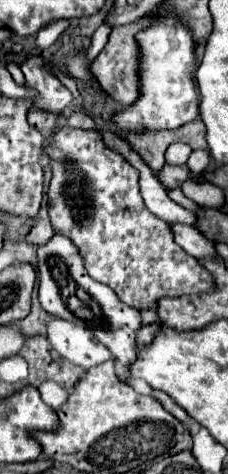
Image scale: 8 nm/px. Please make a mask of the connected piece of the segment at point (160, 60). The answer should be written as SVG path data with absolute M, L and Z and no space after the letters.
M173 16L157 18L147 30L137 34L141 48L141 98L129 106L125 112L115 116L115 122L121 130L163 130L179 128L199 114L197 92L193 84L193 66L195 66L195 44L185 26L181 26Z

